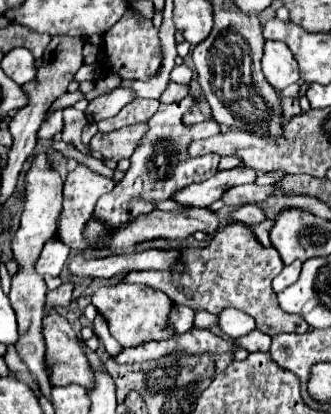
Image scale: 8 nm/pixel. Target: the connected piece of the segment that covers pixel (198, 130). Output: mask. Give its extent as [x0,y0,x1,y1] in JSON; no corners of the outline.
[92,95,220,231]

